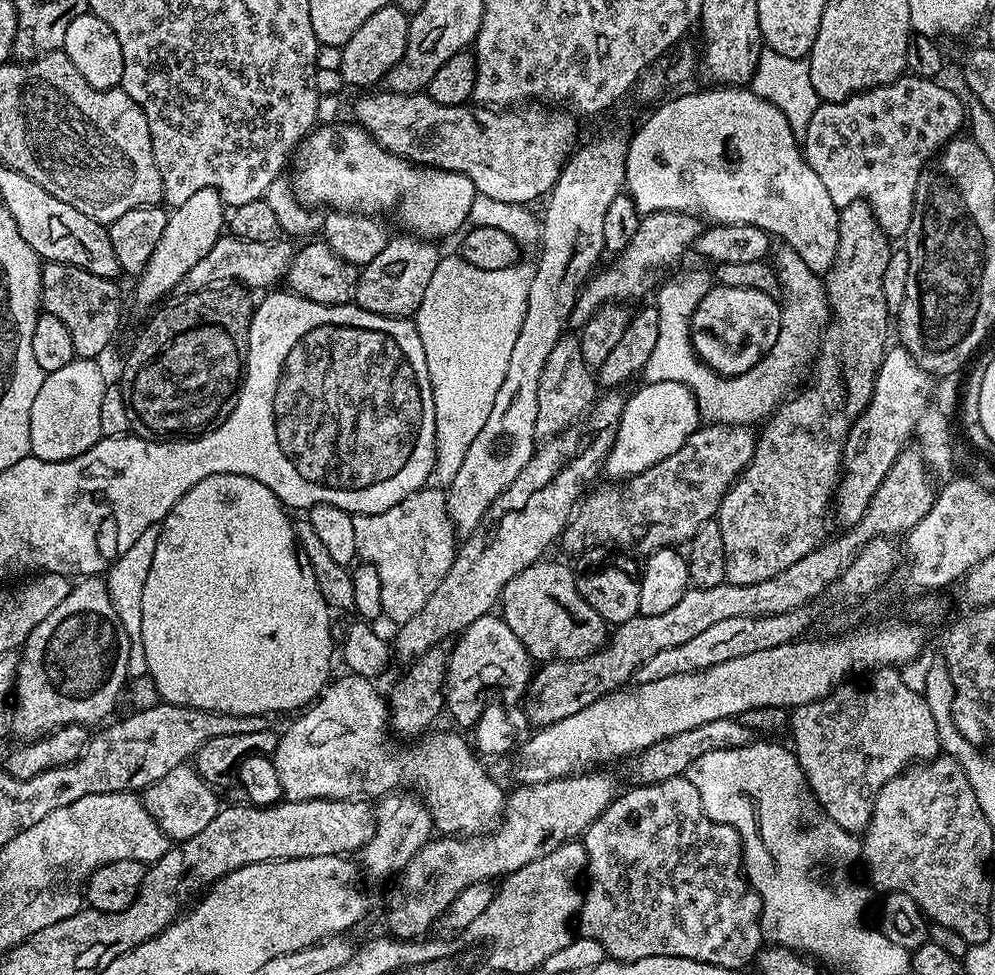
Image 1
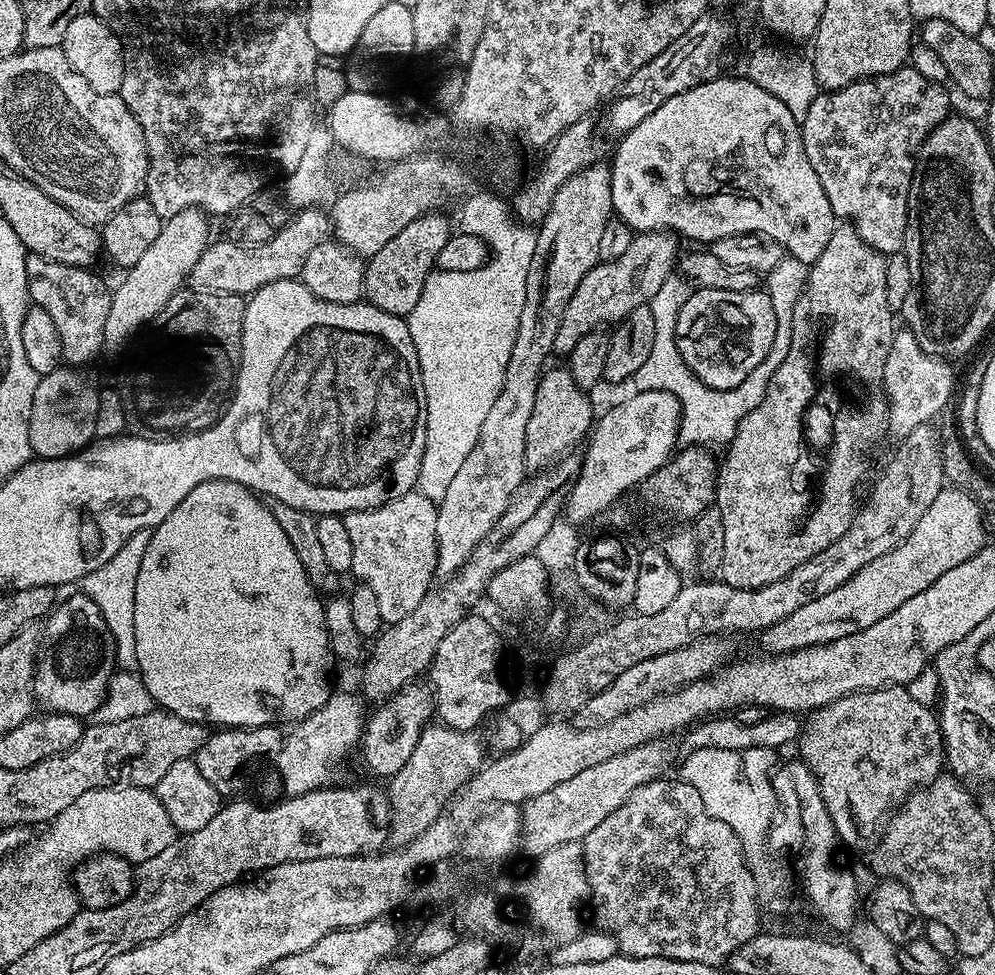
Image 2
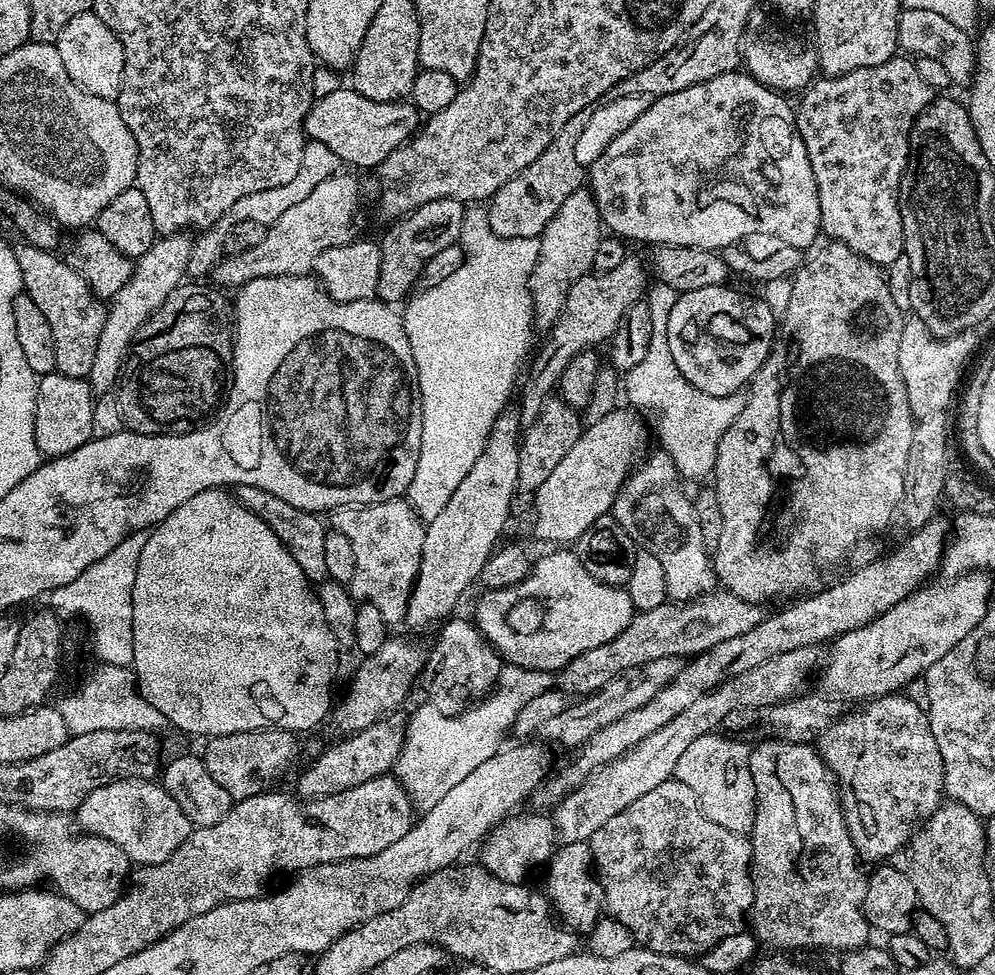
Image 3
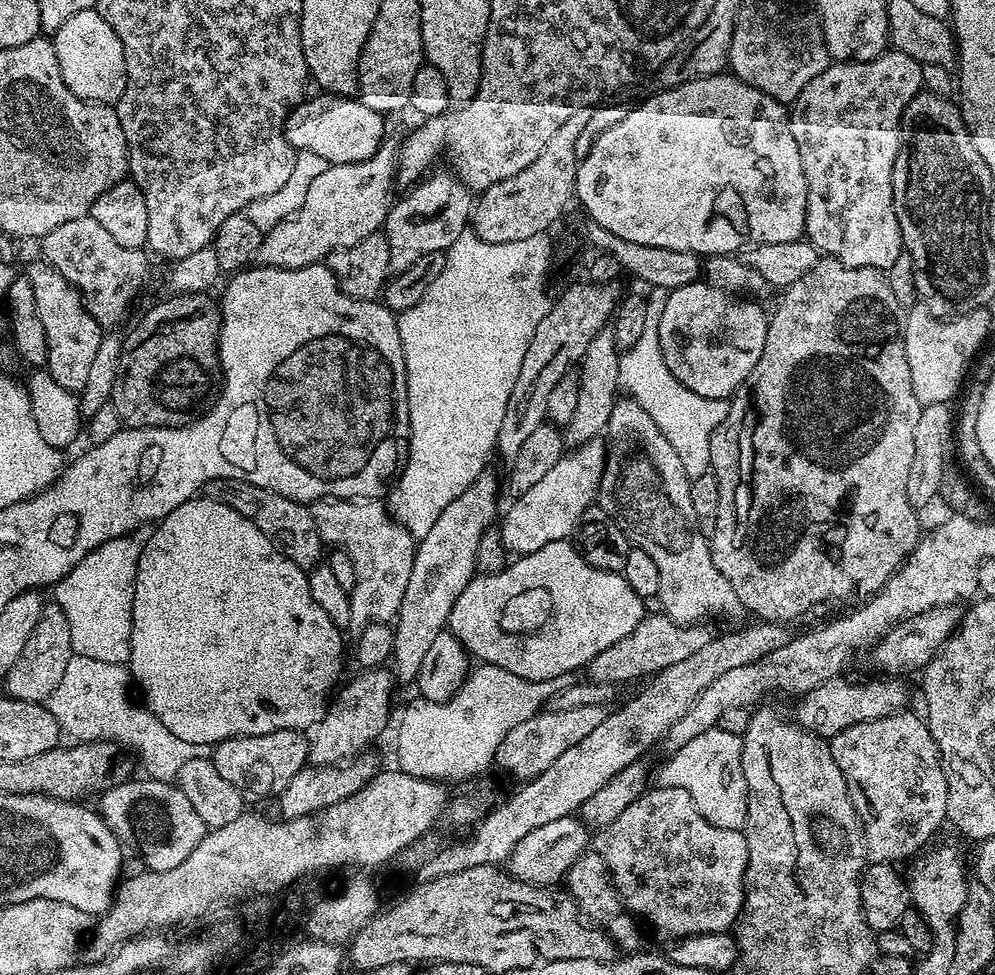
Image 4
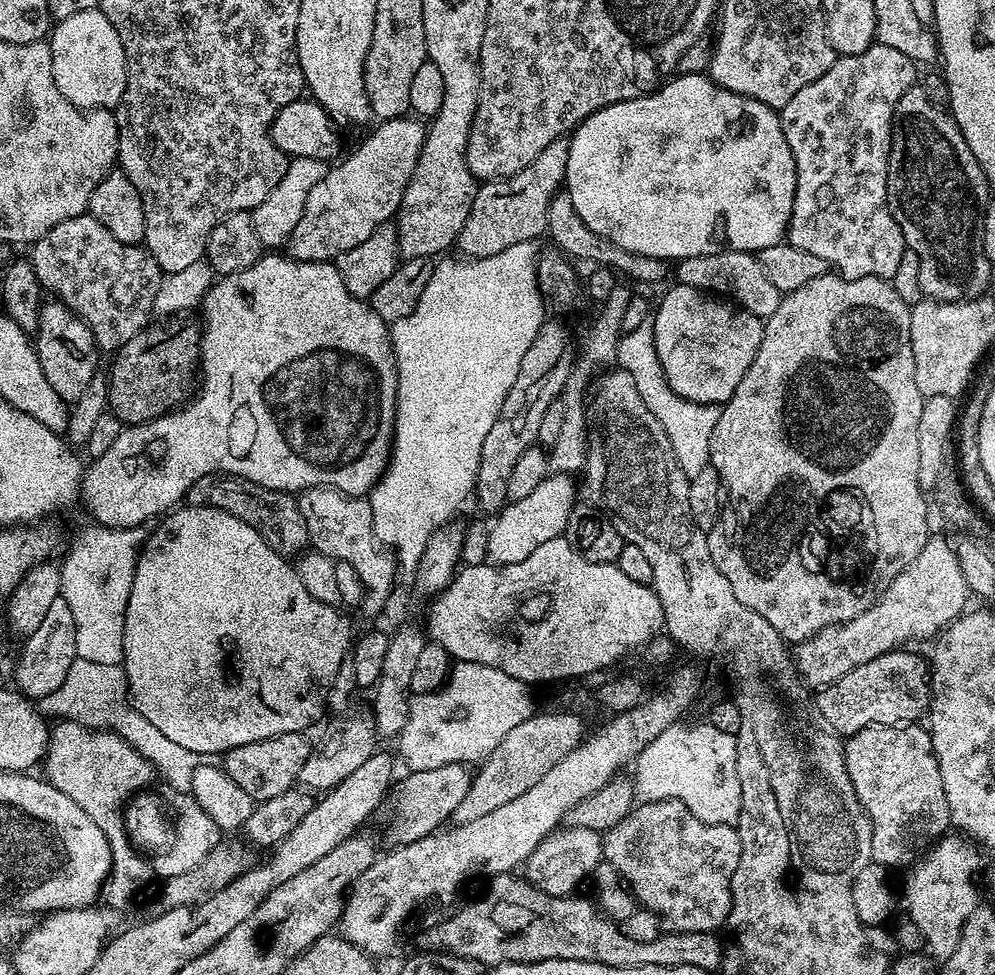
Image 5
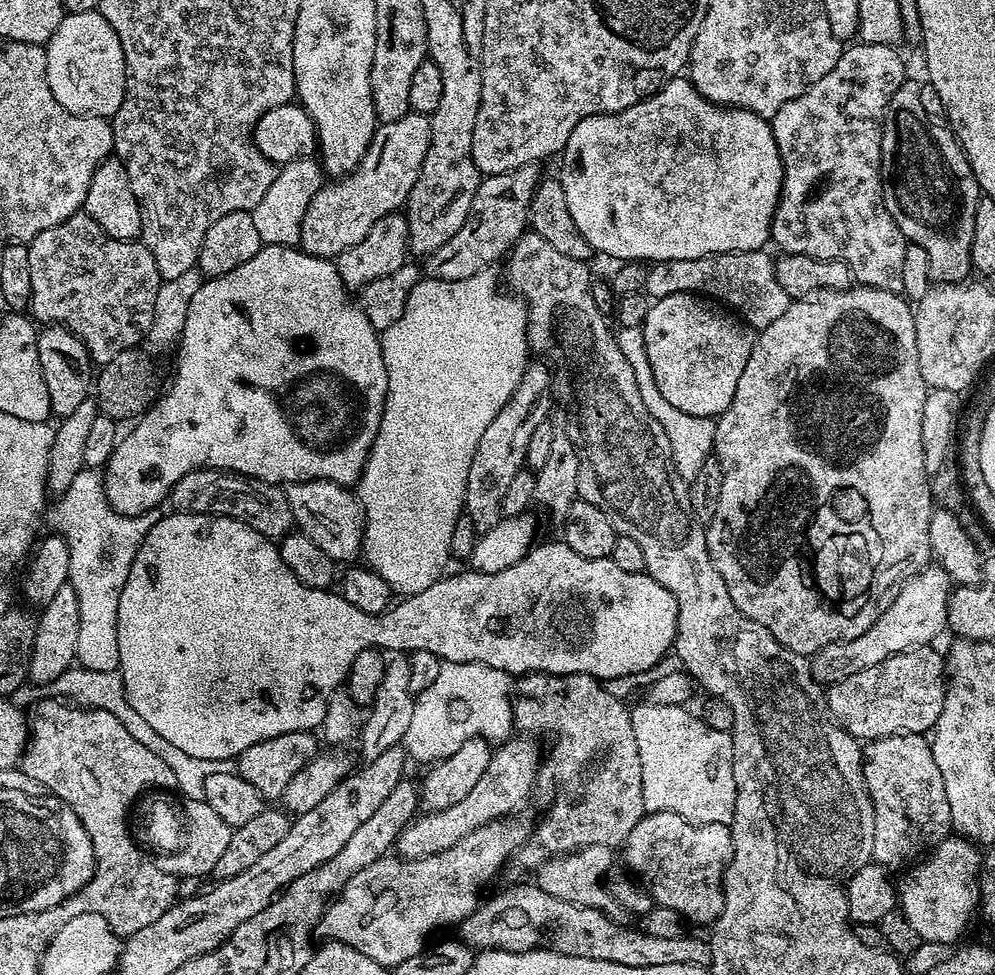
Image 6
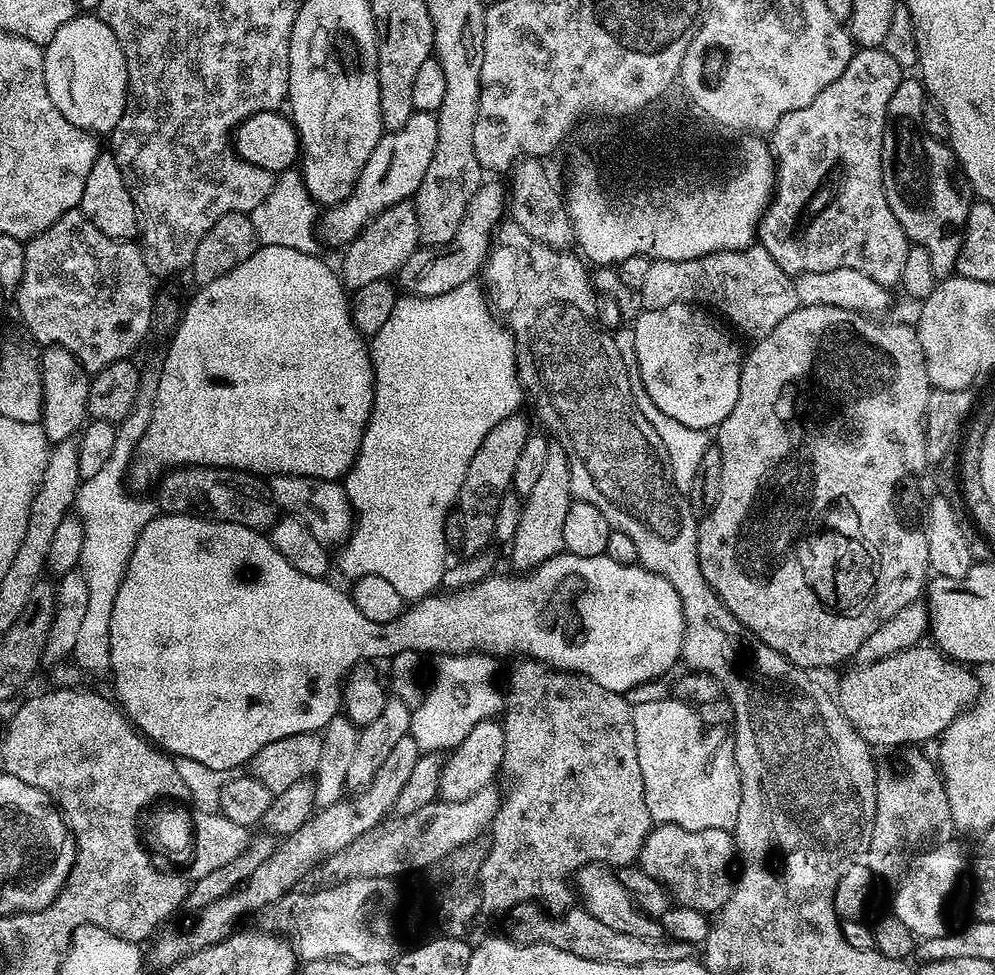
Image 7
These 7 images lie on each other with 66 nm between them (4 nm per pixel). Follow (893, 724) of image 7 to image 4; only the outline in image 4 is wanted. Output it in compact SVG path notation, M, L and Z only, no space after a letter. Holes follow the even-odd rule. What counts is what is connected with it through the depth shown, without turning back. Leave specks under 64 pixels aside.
M876 678L880 680L864 680L861 684L844 679L831 680L799 697L795 723L808 732L815 732L817 736L831 738L850 726L858 726L858 722L892 716L907 705L904 703L908 700L908 688L903 684L903 679Z

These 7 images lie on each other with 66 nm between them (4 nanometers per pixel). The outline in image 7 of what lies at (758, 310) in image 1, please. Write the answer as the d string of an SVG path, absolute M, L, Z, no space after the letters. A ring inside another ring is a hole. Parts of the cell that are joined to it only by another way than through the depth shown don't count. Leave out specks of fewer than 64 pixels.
M679 300L670 306L662 306L661 308L649 308L641 311L635 317L636 325L632 328L632 352L636 355L636 364L640 367L640 376L638 372L638 384L648 391L648 396L652 399L650 402L652 408L662 410L662 414L666 414L676 421L682 422L682 426L690 426L691 428L703 428L705 430L719 429L720 423L726 418L726 414L730 414L730 410L734 410L734 402L738 402L738 394L740 393L740 366L742 363L742 348L736 345L736 340L731 336L733 333L711 311L705 310L703 307L697 306L692 302Z

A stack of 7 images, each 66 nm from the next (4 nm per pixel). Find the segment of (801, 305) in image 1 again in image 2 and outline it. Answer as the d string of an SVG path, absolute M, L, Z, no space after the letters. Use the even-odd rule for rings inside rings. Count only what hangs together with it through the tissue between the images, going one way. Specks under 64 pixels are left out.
M673 274L669 280L662 282L658 294L652 299L652 313L654 314L654 346L646 358L644 365L638 370L634 378L634 388L637 392L642 391L669 391L681 404L681 420L678 440L684 446L713 446L712 444L727 445L734 438L742 418L766 398L766 390L770 386L772 376L782 366L786 354L791 348L792 319L795 314L795 306L804 295L803 285L784 286L771 289L772 305L776 314L776 337L774 346L762 358L758 366L738 386L730 390L714 390L706 386L693 374L682 362L682 354L678 354L678 342L676 341L676 323L678 312L686 302L686 298L694 291L693 285L689 284L683 276Z

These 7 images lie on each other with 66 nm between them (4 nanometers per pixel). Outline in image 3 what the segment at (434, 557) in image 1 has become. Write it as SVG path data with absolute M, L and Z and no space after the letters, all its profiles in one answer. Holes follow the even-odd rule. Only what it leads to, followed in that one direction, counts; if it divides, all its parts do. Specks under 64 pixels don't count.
M404 498L377 504L338 506L327 513L326 520L335 531L350 538L350 546L354 549L356 569L350 585L353 597L373 604L390 626L401 623L422 562L425 521Z

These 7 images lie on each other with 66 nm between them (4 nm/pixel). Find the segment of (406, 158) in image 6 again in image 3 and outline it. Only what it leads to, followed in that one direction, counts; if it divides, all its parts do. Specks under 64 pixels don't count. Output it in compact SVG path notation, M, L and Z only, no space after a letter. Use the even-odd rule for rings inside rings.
M335 174L314 187L312 193L287 210L268 228L266 238L254 250L237 256L228 254L211 272L221 289L238 290L254 278L267 276L307 276L315 269L318 254L330 246L342 246L357 239L356 219L360 216L360 184L352 176Z

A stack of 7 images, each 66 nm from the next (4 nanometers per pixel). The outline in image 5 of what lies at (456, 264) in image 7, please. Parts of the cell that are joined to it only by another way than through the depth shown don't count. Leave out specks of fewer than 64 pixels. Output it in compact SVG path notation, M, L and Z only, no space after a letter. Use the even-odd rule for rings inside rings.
M561 138L550 142L530 166L518 170L513 176L501 180L481 183L476 189L476 197L470 206L470 214L460 231L458 248L468 258L481 260L494 254L502 254L510 246L527 240L539 241L548 230L550 202L564 188L568 140Z

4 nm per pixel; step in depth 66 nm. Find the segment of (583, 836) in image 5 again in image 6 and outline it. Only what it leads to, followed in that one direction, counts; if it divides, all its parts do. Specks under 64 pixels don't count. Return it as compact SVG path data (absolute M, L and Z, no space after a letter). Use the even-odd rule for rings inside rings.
M591 844L578 849L577 852L550 856L539 865L540 873L534 877L535 883L542 890L546 890L546 894L554 894L554 898L562 898L578 906L605 912L613 920L623 921L626 916L624 907L617 902L612 889L606 883L606 874L614 867L612 855L614 855L613 849L601 844Z

